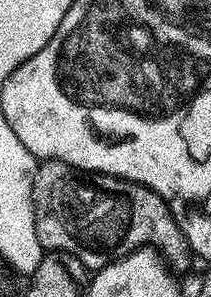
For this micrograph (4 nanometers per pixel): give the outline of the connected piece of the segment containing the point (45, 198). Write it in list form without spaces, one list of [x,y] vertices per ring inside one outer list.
[[[49,158],[36,167],[32,199],[38,240],[44,245],[45,251],[74,256],[89,271],[101,270],[111,262],[117,262],[119,258],[125,258],[130,252],[141,248],[159,250],[173,271],[184,272],[189,269],[190,251],[186,236],[182,228],[178,228],[168,203],[150,188],[128,182],[125,178],[116,178],[113,174],[95,174],[93,170],[80,170],[76,166]]]

